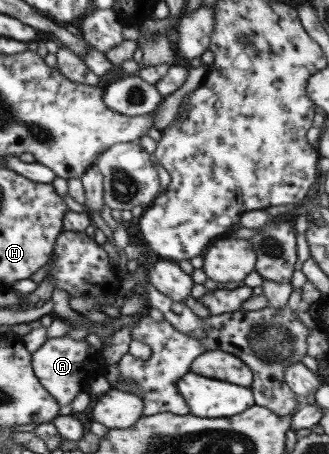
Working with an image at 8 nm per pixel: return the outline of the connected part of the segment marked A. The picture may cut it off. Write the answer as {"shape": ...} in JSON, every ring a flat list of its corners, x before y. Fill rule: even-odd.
{"shape":[[57,337,46,340,31,356,31,367,39,378,41,385,59,402,59,405,71,405,73,399,86,389,85,384,93,380,101,372,91,371,92,361,97,354,88,351,87,337,75,341,71,337]]}

